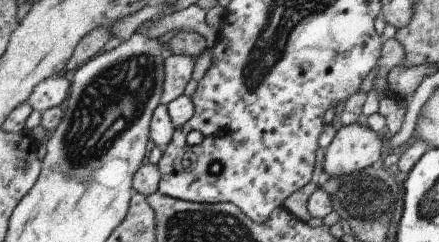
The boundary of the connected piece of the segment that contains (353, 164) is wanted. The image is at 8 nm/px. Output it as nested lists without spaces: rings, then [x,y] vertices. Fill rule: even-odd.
[[[357,122],[341,125],[332,141],[324,148],[322,171],[335,177],[376,166],[382,143],[383,138],[367,126]]]

